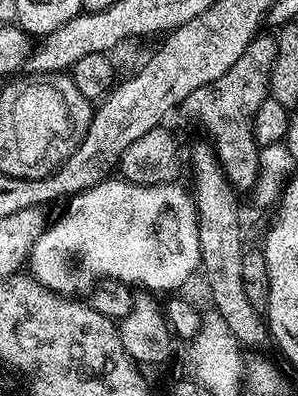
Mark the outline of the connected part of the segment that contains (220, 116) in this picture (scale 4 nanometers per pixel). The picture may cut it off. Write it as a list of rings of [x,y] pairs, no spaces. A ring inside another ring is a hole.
[[[259,34],[249,42],[245,54],[209,86],[201,86],[189,94],[185,102],[193,115],[197,116],[207,127],[210,143],[219,155],[225,174],[236,189],[249,190],[255,184],[259,173],[260,147],[253,134],[253,118],[261,110],[261,102],[269,98],[271,91],[271,71],[277,58],[278,39],[274,35]]]

